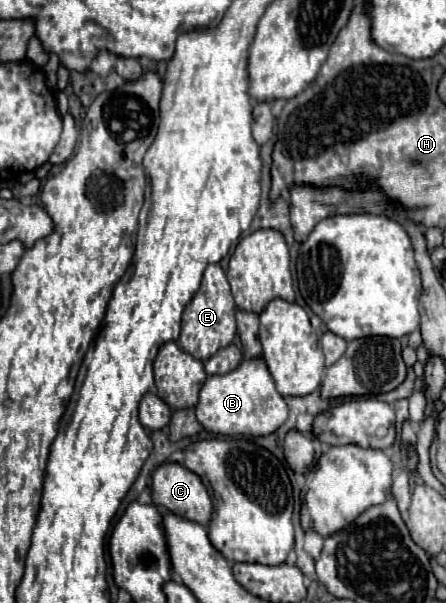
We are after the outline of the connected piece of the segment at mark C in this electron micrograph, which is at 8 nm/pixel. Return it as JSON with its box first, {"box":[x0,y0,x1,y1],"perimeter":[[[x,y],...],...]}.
{"box":[150,463,212,527],"perimeter":[[[162,463],[162,465],[158,465],[152,471],[150,487],[152,487],[152,503],[158,509],[164,509],[164,511],[170,511],[170,513],[174,513],[178,517],[196,521],[196,523],[200,523],[204,527],[208,525],[210,515],[212,515],[212,501],[208,497],[206,487],[200,481],[200,477],[194,475],[192,471],[188,471],[186,467],[182,467],[178,463]]]}

